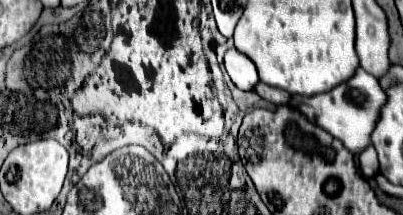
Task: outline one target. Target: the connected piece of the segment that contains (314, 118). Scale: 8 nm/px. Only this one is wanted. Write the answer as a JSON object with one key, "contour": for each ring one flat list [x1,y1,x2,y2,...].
{"contour":[[360,69,348,83,342,83,340,87,334,87,332,91,328,91,324,95,314,95,314,97,290,95,288,105,300,109,300,113,306,115,306,119,310,123,316,123,318,127,322,127,332,137,340,139,346,149,350,149,352,153,358,155,362,149,366,149,370,145,372,127,376,127,380,107,384,105,384,91,376,77,372,77,370,73]]}

